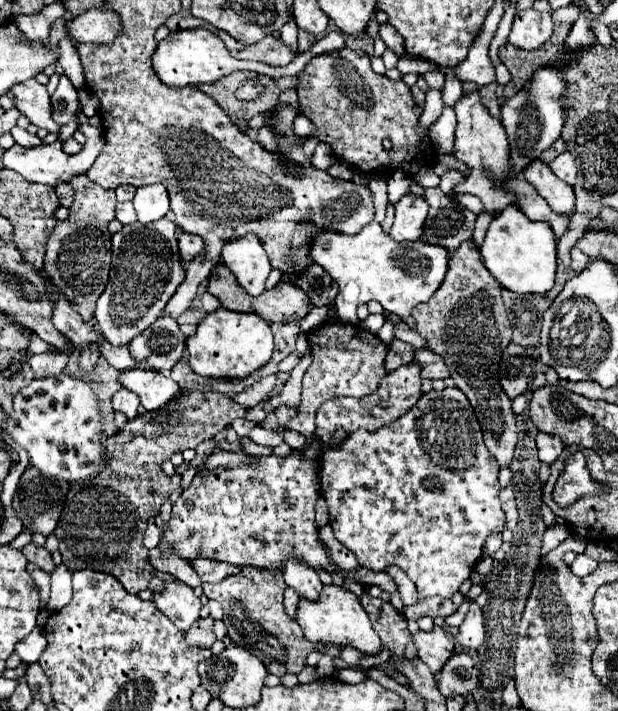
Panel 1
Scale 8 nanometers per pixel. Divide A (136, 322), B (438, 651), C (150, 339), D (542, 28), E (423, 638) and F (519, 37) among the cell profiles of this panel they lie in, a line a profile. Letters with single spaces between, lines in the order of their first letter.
A
B E
C
D F

